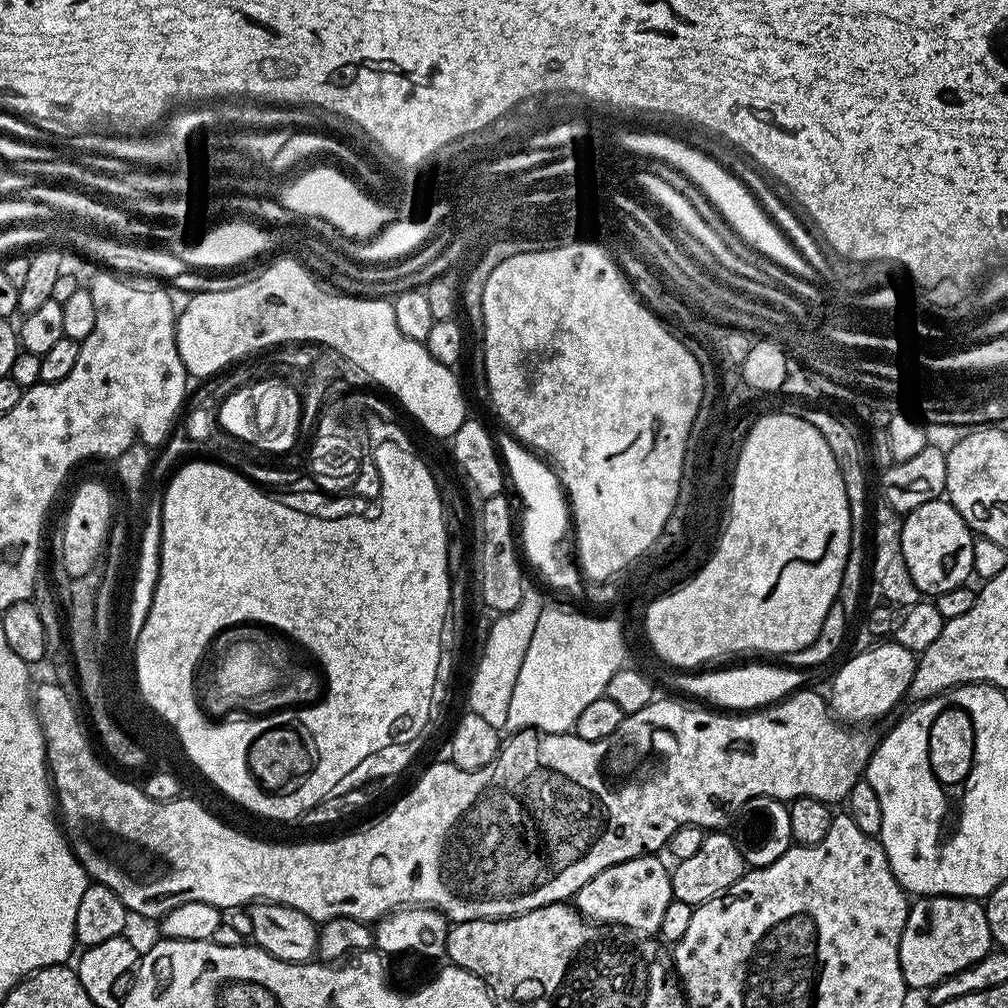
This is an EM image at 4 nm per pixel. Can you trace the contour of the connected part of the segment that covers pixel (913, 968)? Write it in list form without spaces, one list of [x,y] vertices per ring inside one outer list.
[[[926,896],[909,907],[900,943],[900,965],[909,989],[927,990],[938,982],[966,970],[993,951],[984,905],[967,896]]]

